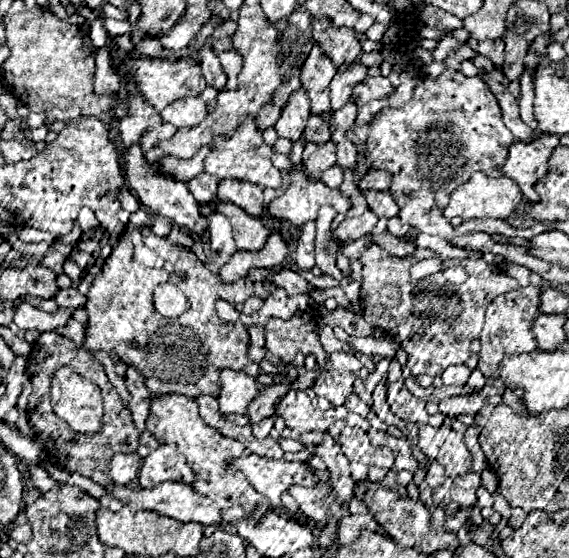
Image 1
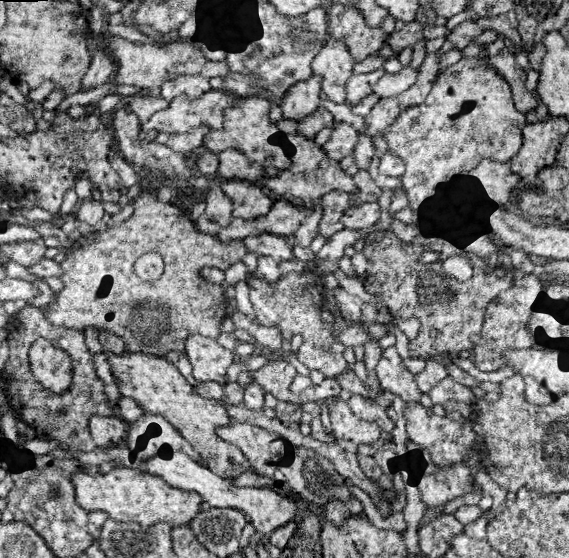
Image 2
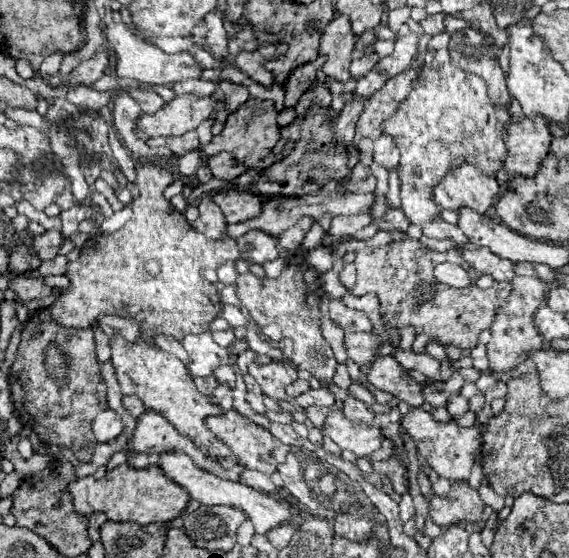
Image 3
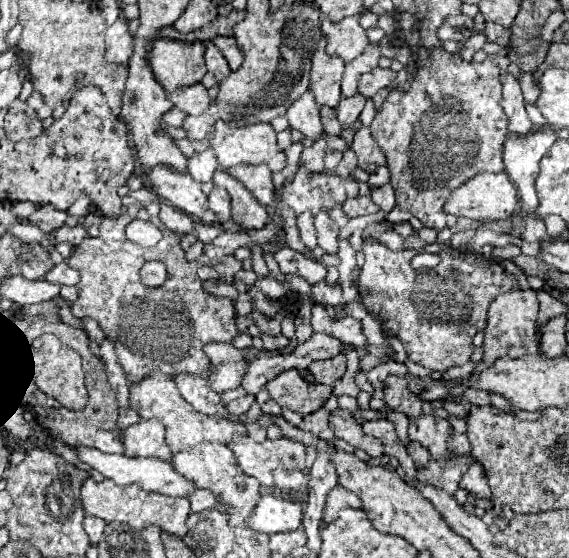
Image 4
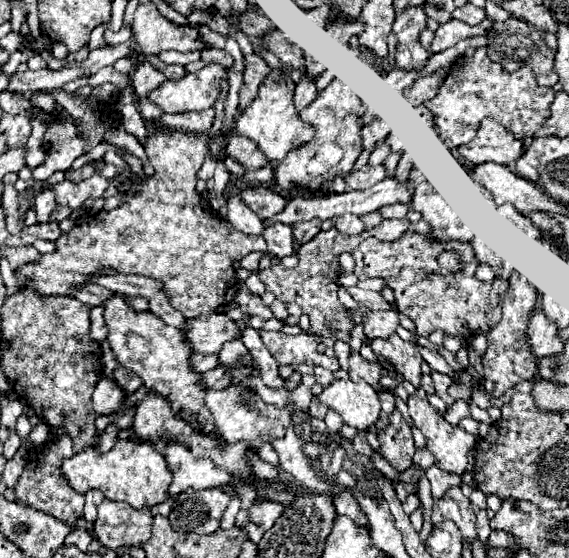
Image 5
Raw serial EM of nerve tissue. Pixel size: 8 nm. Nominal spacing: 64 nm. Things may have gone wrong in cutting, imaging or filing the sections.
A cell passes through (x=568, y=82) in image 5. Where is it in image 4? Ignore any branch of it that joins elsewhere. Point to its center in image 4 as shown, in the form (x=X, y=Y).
(x=567, y=100)

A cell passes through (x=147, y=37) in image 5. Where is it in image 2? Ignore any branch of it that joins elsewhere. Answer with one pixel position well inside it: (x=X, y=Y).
(x=144, y=64)

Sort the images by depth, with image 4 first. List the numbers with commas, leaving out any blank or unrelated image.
4, 1, 2, 3, 5

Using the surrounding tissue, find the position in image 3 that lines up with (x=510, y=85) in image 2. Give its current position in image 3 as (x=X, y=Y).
(x=487, y=85)

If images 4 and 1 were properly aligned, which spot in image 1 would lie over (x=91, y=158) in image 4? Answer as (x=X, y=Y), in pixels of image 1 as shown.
(x=88, y=181)

